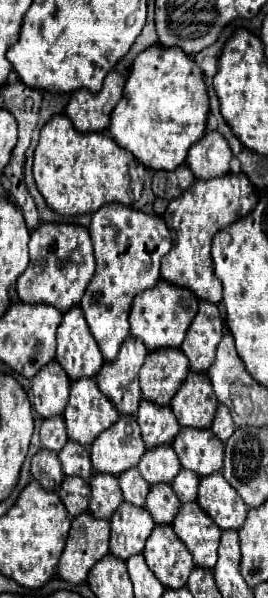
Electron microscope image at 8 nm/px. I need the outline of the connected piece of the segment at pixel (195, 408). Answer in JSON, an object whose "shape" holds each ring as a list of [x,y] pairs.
{"shape":[[[190,370],[186,380],[174,394],[170,408],[176,414],[180,426],[190,428],[210,428],[216,414],[218,400],[214,396],[212,384],[204,372]]]}

